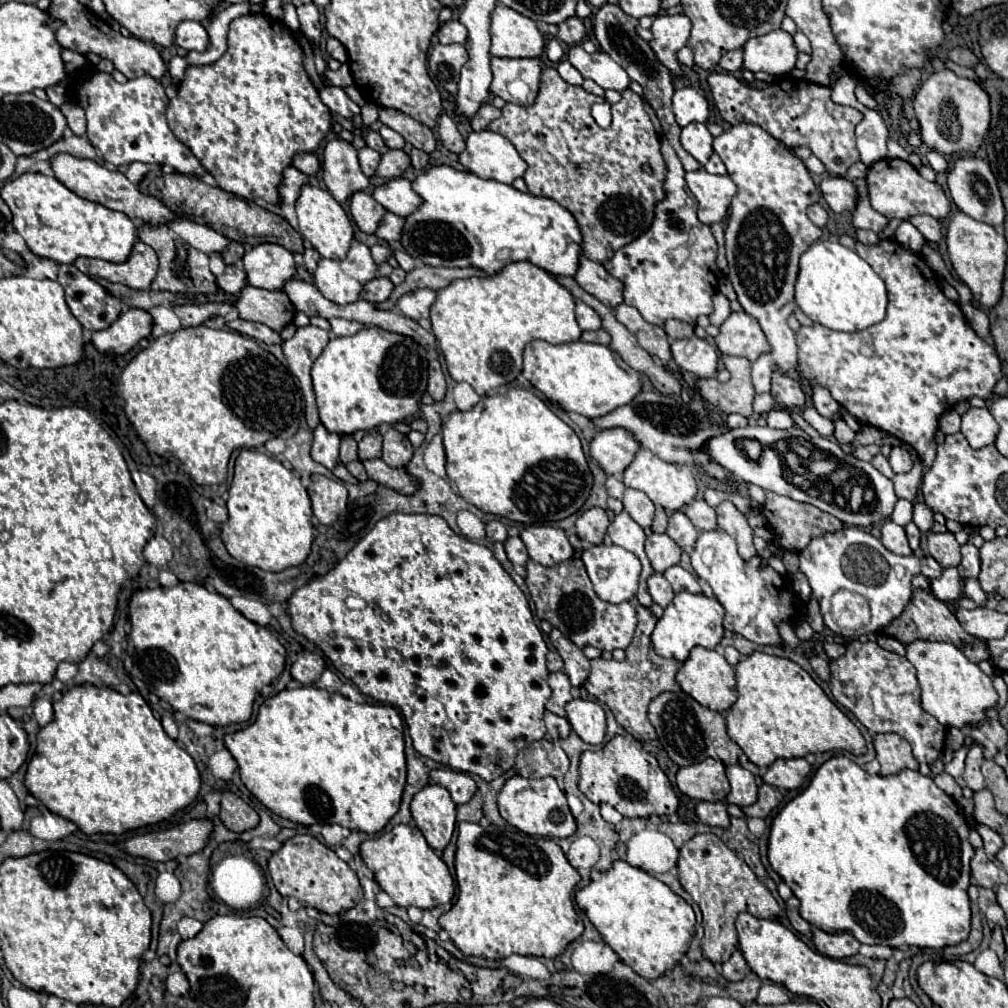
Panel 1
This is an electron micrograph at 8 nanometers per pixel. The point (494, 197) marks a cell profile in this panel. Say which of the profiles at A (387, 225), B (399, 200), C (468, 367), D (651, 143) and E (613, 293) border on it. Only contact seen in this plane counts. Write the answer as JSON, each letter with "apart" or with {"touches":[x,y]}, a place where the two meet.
{"A":{"touches":[402,228]},"B":{"touches":[418,196]},"C":{"touches":[528,262]},"D":{"touches":[566,210]},"E":{"touches":[578,264]}}

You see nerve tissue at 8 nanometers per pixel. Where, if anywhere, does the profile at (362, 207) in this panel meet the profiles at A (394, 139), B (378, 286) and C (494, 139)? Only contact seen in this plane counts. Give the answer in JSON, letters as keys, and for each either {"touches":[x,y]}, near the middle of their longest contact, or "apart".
{"A":"apart","B":"apart","C":"apart"}

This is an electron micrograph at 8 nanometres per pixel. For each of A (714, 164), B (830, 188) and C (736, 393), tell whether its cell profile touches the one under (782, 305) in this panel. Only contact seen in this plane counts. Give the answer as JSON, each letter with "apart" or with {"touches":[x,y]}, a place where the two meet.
{"A":{"touches":[722,161]},"B":{"touches":[820,190]},"C":{"touches":[751,378]}}

